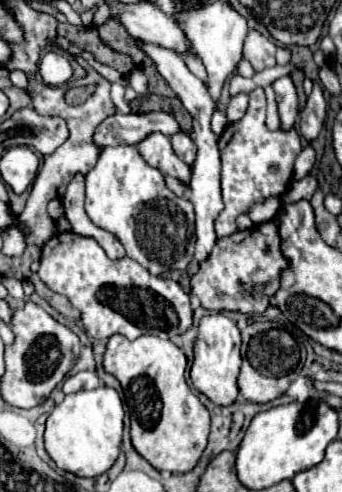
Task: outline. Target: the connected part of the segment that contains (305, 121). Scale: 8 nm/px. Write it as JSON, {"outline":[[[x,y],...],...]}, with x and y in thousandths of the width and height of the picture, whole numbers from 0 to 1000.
{"outline":[[[918,163],[918,183],[901,195],[901,207],[877,232],[877,272],[895,285],[918,285],[953,240],[953,207],[942,195],[942,171]]]}

